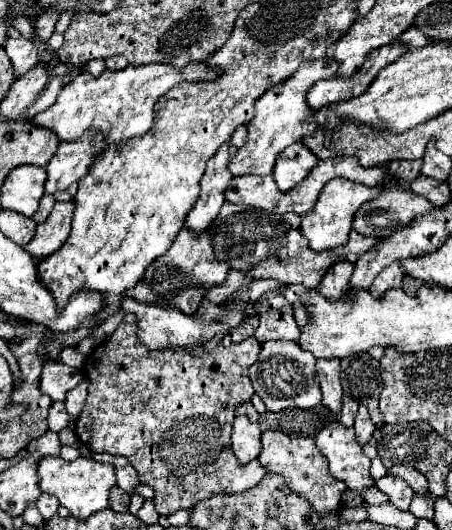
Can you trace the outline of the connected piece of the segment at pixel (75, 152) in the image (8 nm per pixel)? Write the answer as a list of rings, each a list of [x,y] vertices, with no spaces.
[[[85,133],[81,139],[73,143],[63,143],[59,145],[57,153],[51,157],[47,163],[47,183],[45,183],[45,193],[55,193],[63,191],[69,185],[77,183],[81,179],[93,157],[103,151],[103,137],[97,133]]]

